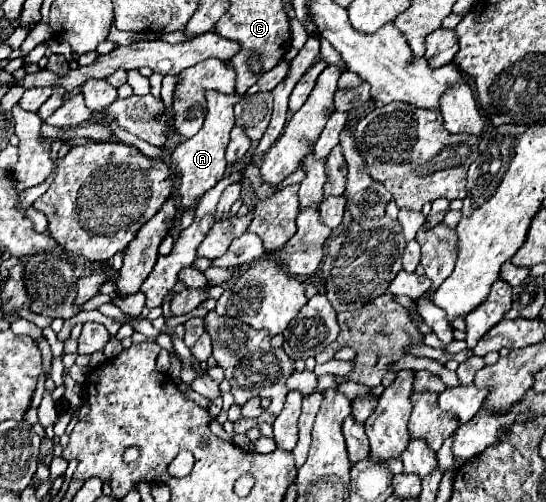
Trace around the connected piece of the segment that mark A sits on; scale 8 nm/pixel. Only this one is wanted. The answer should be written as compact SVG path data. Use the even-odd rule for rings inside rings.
M206 92L206 100L208 100L208 112L206 112L206 120L204 126L200 128L200 132L184 142L180 142L174 150L172 150L172 164L176 170L176 176L180 180L178 184L178 196L180 196L180 208L182 210L190 210L194 208L200 198L204 196L206 190L210 190L222 176L226 170L226 160L224 160L224 150L226 144L230 140L230 130L234 128L234 104L240 100L238 94L220 94L220 92Z

